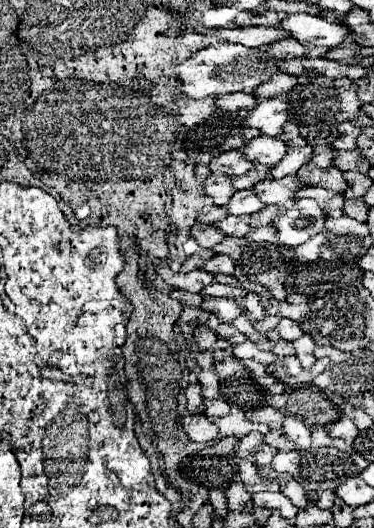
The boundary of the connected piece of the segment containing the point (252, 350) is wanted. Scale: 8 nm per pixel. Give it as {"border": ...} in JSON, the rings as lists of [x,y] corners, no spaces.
{"border":[[[247,341],[247,343],[241,343],[241,345],[235,345],[233,347],[233,355],[239,357],[239,359],[257,359],[257,361],[267,361],[267,353],[257,349],[255,343]]]}

